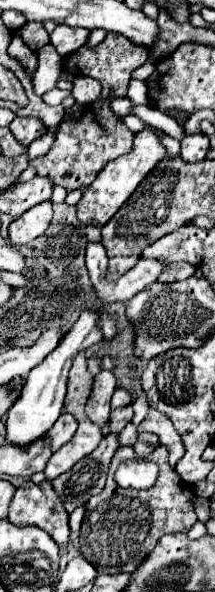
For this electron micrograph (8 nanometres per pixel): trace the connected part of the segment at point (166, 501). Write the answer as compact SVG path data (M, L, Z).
M157 446L147 460L159 464L159 480L149 490L123 490L115 488L113 474L117 466L126 460L136 457L133 447L120 447L110 462L107 484L99 496L93 496L85 506L85 522L81 524L81 554L97 568L101 574L121 574L133 572L141 560L147 558L155 542L163 534L189 532L189 528L197 522L193 512L193 504L189 504L189 496L193 496L191 486L187 486L177 472L167 462L167 448Z

